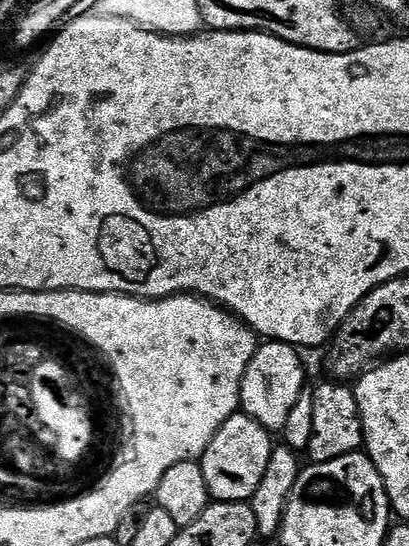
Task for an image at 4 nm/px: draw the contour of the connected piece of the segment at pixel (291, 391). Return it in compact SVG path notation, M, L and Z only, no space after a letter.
M281 340L262 343L241 379L240 411L270 434L284 433L291 410L295 410L295 406L303 399L304 392L301 391L305 388L305 364L300 355L302 353L294 345Z

